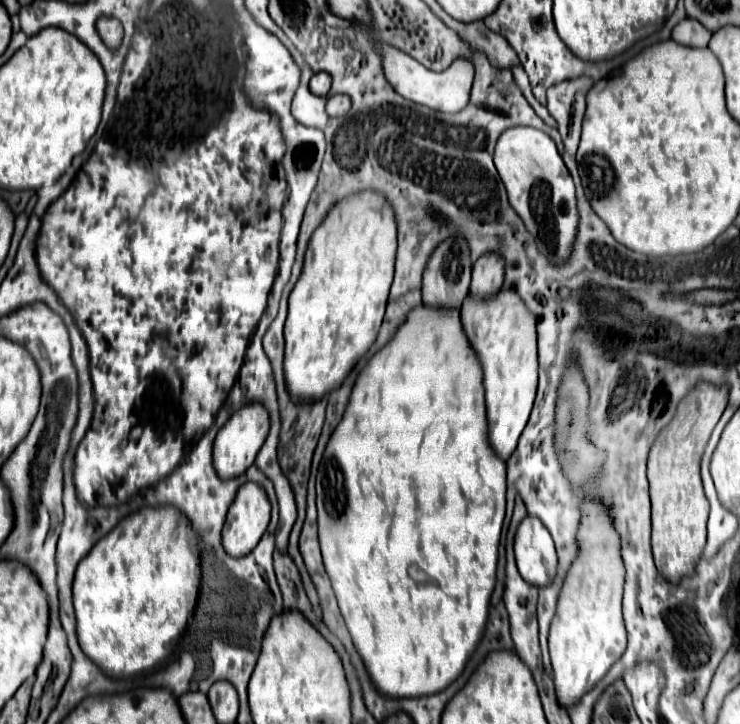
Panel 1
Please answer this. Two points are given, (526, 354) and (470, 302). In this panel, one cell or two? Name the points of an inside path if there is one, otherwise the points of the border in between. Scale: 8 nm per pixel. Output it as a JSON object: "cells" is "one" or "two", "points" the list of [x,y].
{"cells":"one","points":[[526,349],[493,318]]}

